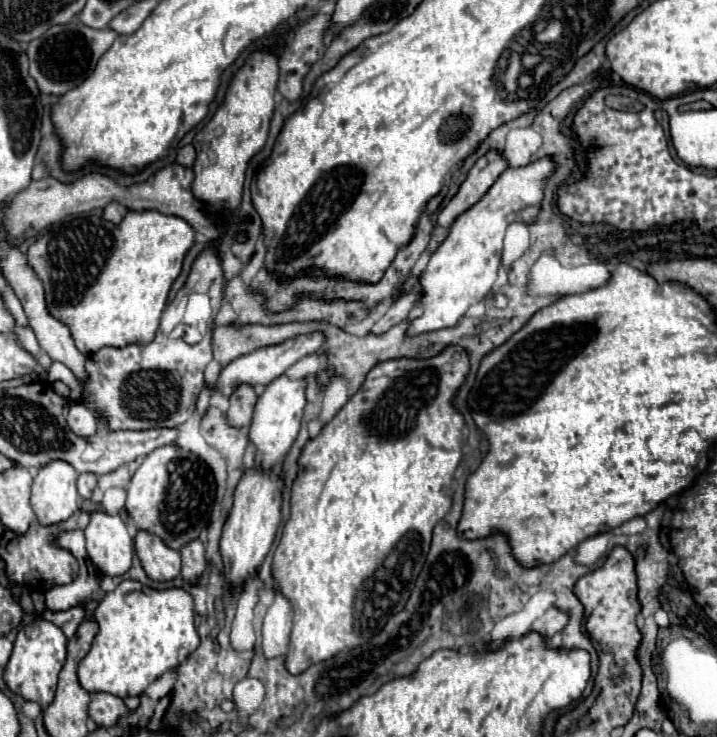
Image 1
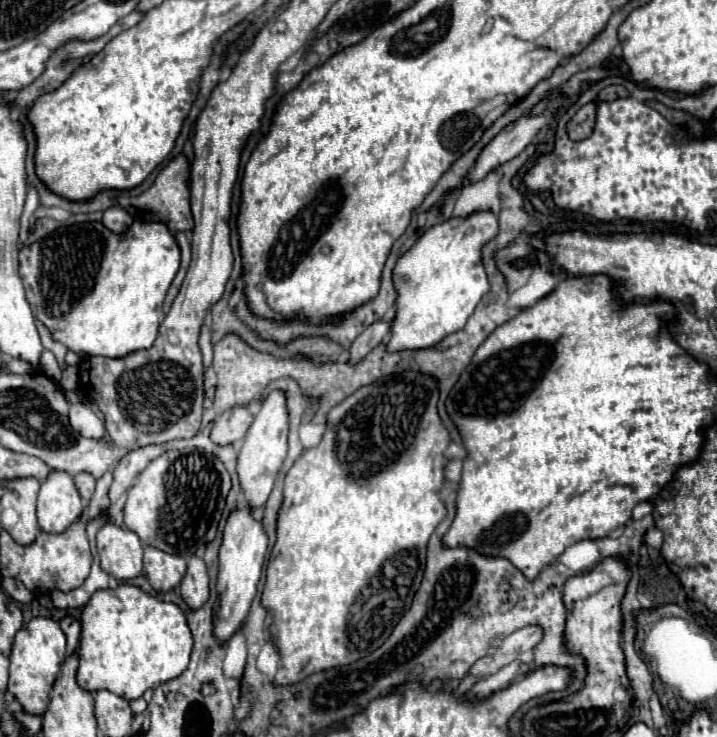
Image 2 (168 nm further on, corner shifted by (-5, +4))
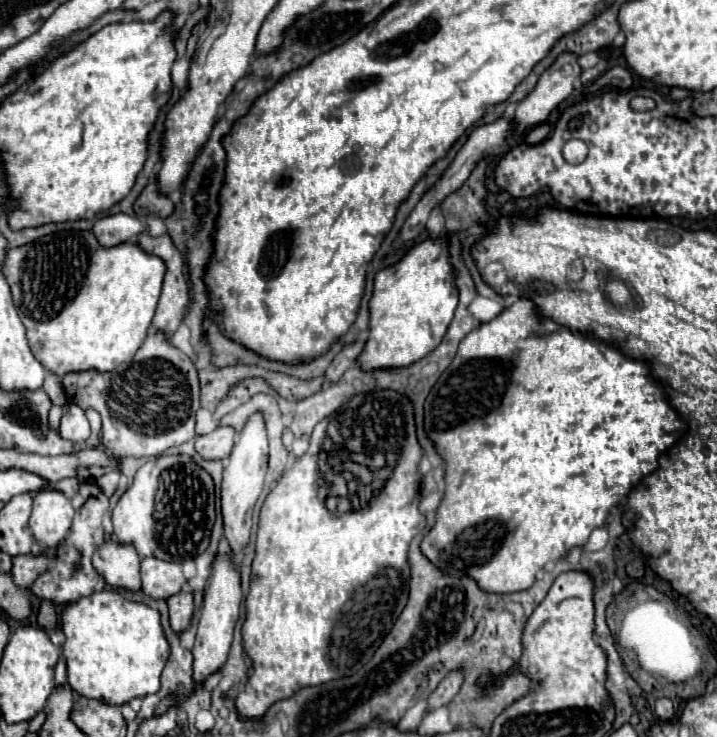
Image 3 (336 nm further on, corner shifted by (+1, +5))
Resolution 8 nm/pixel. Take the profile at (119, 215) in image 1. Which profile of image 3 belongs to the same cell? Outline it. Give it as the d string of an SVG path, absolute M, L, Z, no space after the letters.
M127 214L99 218L93 226L93 234L103 248L111 248L123 242L135 242L141 232L145 232L145 226L137 218Z

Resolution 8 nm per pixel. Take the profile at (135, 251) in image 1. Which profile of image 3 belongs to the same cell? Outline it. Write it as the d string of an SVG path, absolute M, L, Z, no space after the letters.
M59 232L43 236L31 244L7 250L3 276L13 294L13 304L27 330L29 346L35 346L35 358L53 374L63 378L69 372L97 370L111 372L119 364L129 362L147 336L155 306L161 294L165 264L157 256L145 254L137 244L103 248L91 232Z

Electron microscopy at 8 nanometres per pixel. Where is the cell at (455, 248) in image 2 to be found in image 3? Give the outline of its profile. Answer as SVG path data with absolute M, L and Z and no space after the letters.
M443 238L425 240L413 246L399 264L377 272L373 282L373 296L369 300L369 338L365 342L363 352L357 358L357 364L363 372L411 366L439 346L449 322L453 320L453 310L457 308L457 290L453 286L451 276L453 268L447 260L447 242Z

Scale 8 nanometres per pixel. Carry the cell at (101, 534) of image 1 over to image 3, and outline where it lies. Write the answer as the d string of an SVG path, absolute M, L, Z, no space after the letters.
M107 540L93 556L95 570L109 586L127 588L131 592L141 588L139 562L141 560L131 544L119 544L115 540Z

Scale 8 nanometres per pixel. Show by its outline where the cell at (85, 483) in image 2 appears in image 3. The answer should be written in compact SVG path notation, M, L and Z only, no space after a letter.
M65 478L55 484L55 490L63 492L67 498L73 498L73 494L77 494L77 486L79 486L77 478Z

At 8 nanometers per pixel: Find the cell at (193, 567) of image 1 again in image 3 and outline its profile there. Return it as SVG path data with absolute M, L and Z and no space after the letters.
M183 590L167 600L169 604L169 624L171 630L181 634L189 628L191 614L193 614L193 596L189 590Z

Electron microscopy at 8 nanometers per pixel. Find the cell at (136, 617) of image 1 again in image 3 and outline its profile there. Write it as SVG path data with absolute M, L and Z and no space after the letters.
M101 590L93 592L89 598L69 604L61 614L61 630L65 634L61 654L67 662L67 680L79 696L99 700L109 706L121 706L133 698L159 692L159 678L165 668L165 658L169 656L169 644L165 640L157 610L145 604L129 602L115 590Z

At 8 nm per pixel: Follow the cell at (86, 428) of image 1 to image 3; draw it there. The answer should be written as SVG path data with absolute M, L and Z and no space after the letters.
M65 404L61 426L59 426L59 436L73 442L75 446L81 446L85 444L89 434L91 434L91 428L89 428L89 420L85 412L75 404Z

